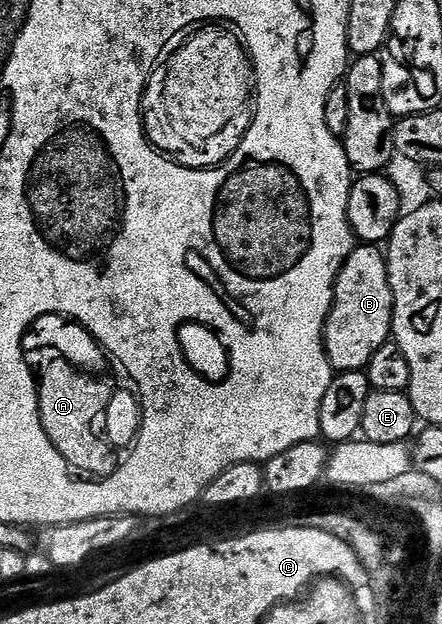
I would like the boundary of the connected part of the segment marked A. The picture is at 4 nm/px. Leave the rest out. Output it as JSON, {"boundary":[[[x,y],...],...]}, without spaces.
{"boundary":[[[52,358],[52,363],[38,376],[39,412],[41,425],[53,441],[57,453],[68,467],[87,471],[104,471],[113,465],[111,443],[105,441],[103,430],[107,424],[107,410],[113,394],[103,379],[94,379],[82,367],[74,367],[68,359]]]}

